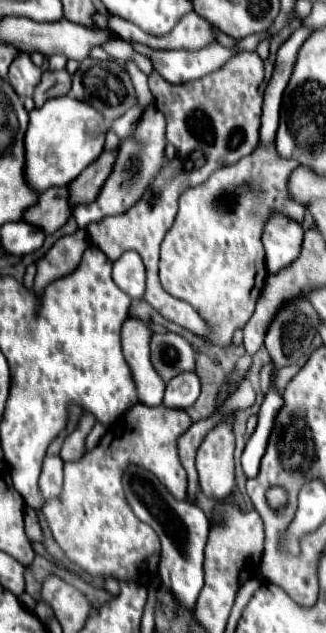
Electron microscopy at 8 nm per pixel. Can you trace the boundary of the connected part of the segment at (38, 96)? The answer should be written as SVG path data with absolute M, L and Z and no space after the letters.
M44 69L42 81L38 83L38 87L34 91L34 103L36 103L36 107L42 107L46 99L62 97L68 91L70 91L70 73L66 69L60 69L60 71Z

